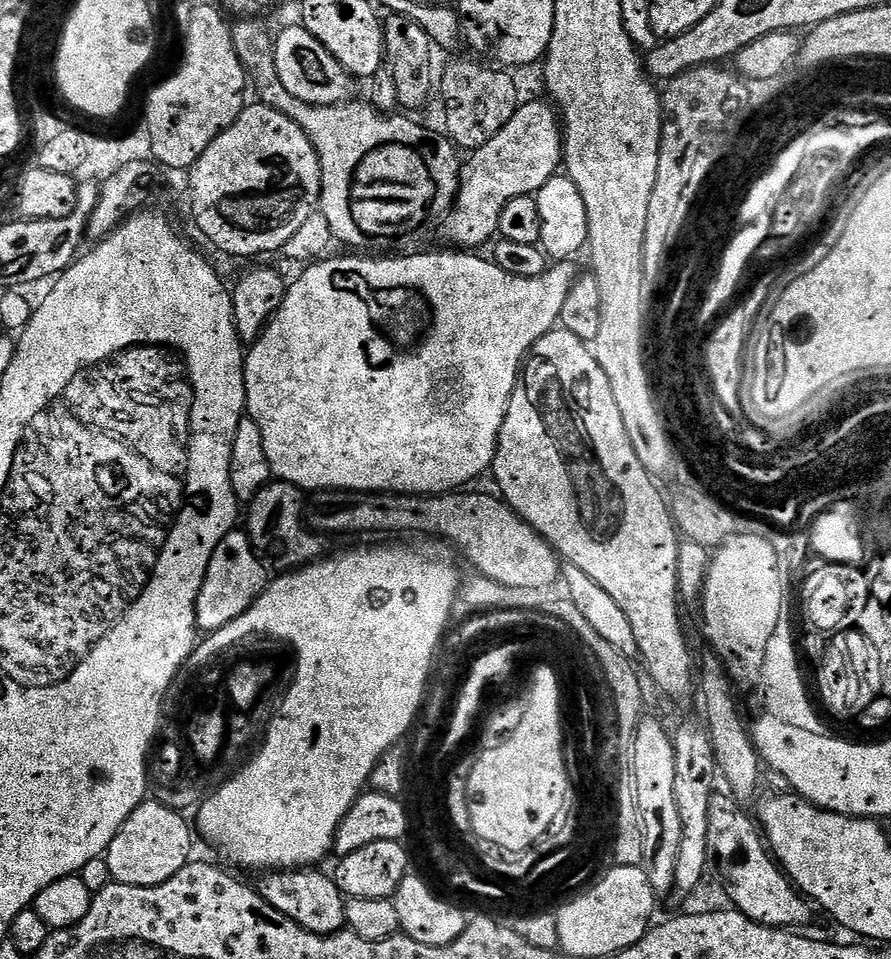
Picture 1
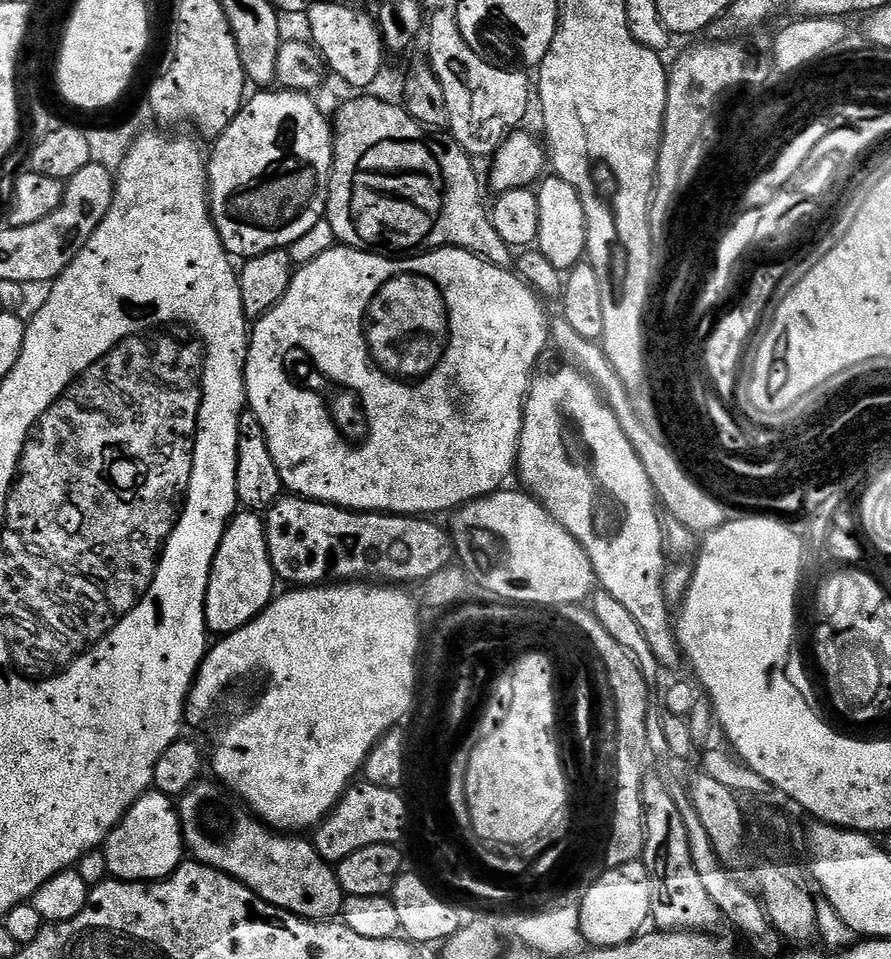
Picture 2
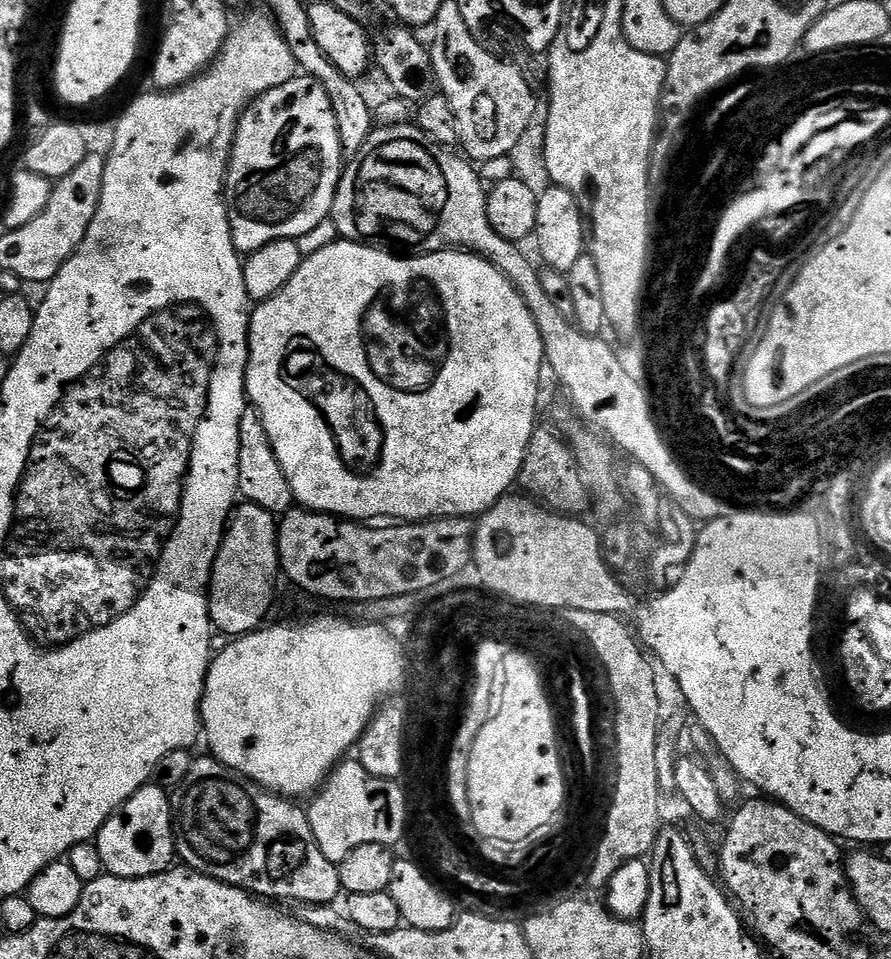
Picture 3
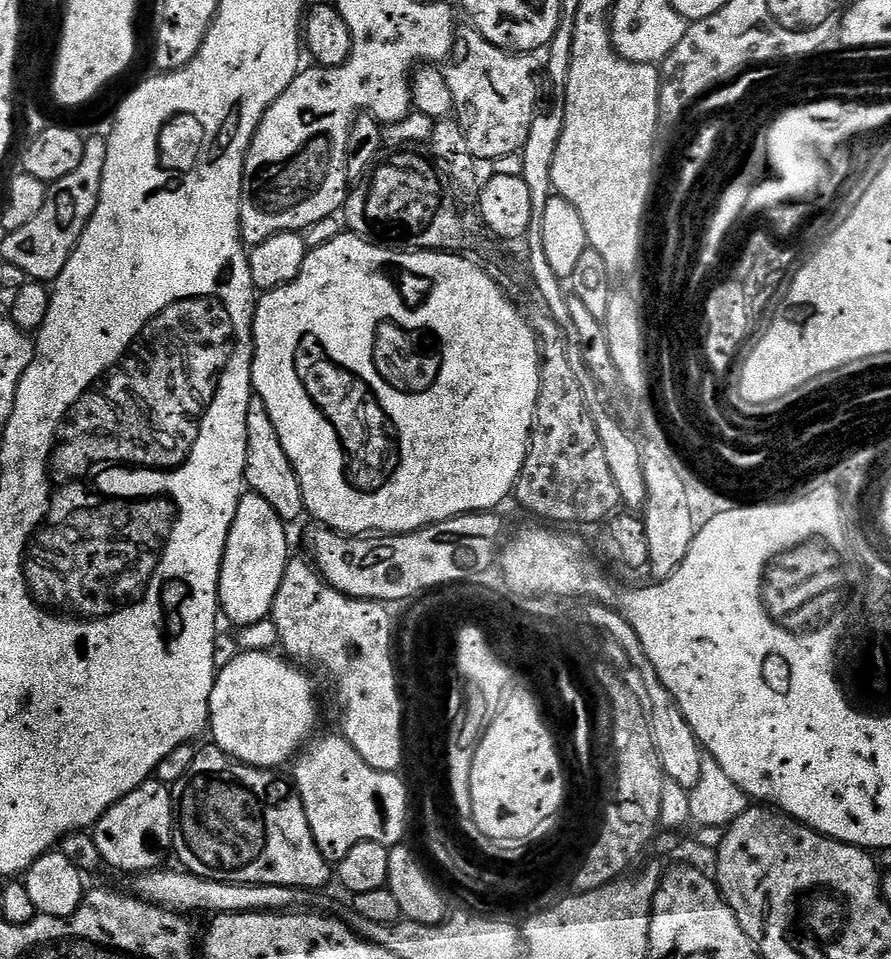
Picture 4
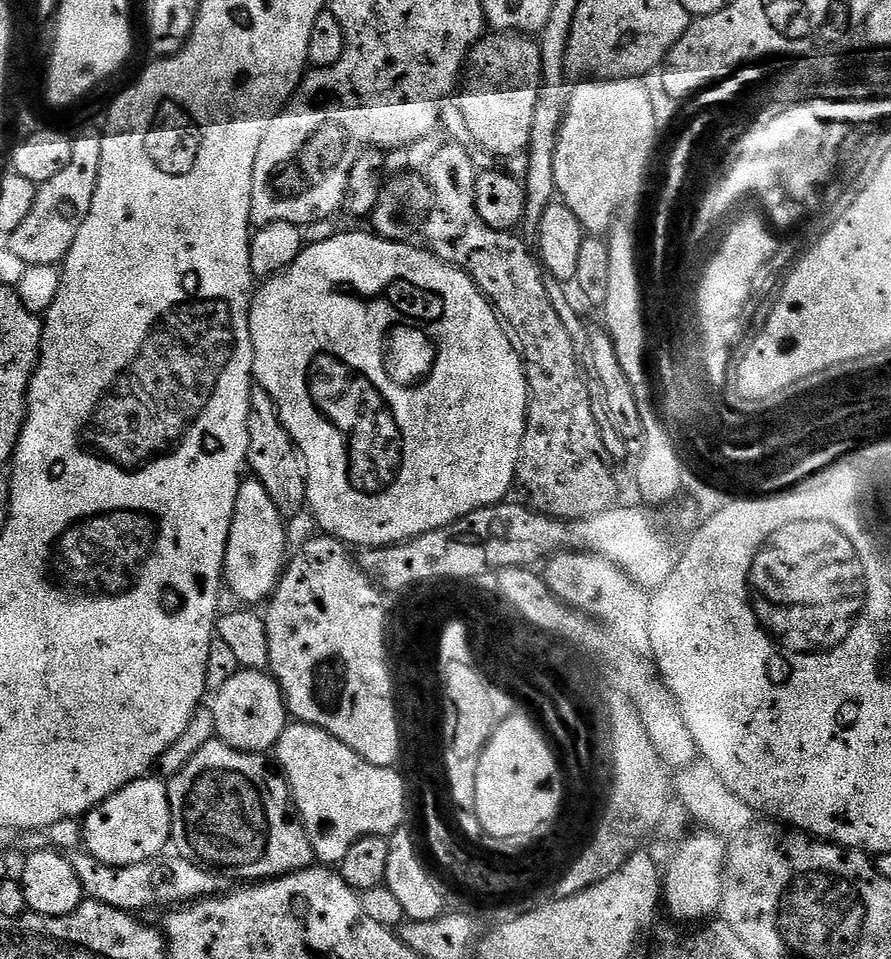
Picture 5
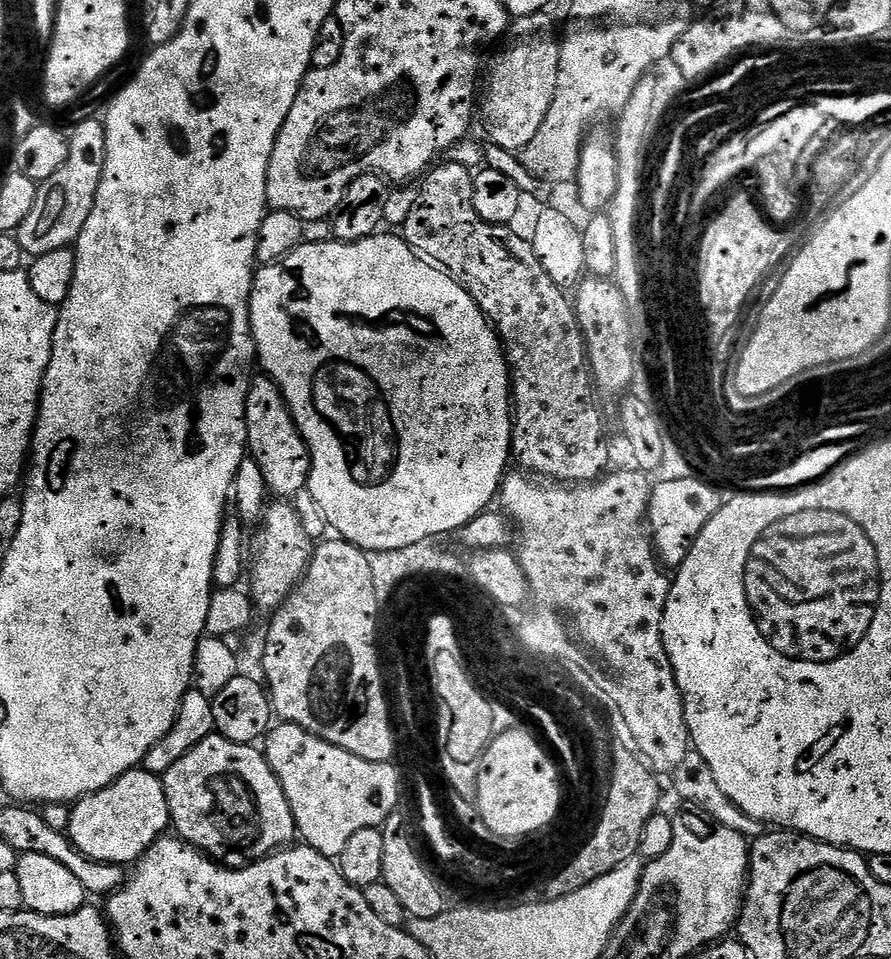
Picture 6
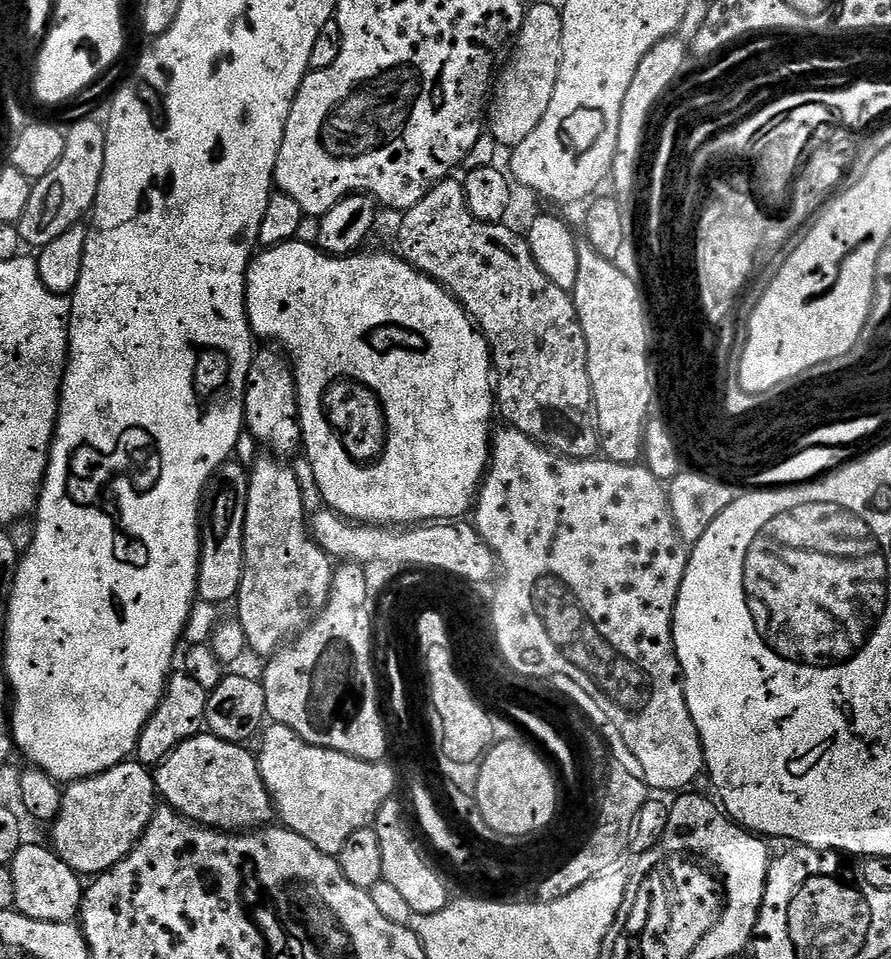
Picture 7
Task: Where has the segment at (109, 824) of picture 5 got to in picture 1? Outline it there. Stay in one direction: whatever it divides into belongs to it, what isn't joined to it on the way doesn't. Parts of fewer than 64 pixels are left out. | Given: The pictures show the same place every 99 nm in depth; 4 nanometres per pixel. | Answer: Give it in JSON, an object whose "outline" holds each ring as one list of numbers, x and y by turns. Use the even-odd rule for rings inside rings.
{"outline":[[153,798,145,799,137,806,134,814,130,814,118,830,114,842,110,842,106,853,113,881,126,886,158,886,174,878,174,874,190,862,191,856,188,855,192,852,194,832,184,818,181,813,162,806]]}

